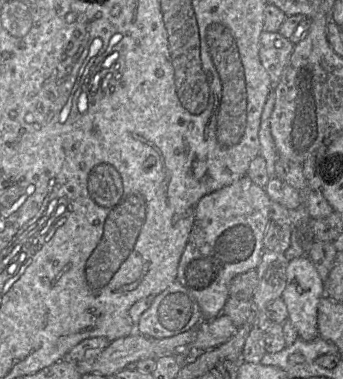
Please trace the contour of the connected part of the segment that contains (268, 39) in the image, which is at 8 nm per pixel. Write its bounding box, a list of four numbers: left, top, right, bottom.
[259,31,294,88]

